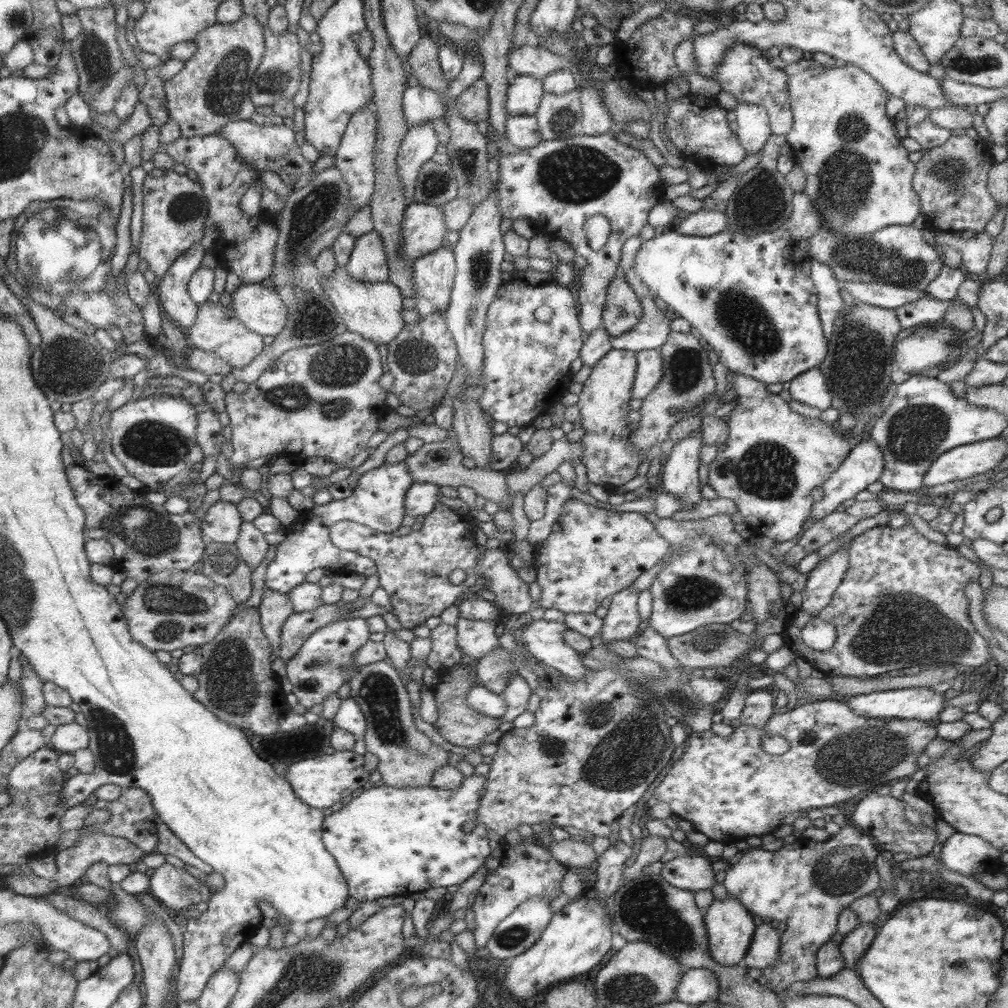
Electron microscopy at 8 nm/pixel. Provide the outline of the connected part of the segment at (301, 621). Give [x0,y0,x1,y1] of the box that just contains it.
[278,603,339,665]

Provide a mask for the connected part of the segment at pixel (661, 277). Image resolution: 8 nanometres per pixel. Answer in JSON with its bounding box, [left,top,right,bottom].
[633,226,827,384]

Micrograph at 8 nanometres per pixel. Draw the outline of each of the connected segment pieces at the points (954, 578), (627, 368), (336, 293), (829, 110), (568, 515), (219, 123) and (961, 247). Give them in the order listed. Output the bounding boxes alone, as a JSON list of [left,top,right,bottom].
[[780,523,992,678],[578,350,642,491],[321,268,407,345],[783,59,920,237],[531,496,673,614],[164,14,264,137],[934,230,992,274]]

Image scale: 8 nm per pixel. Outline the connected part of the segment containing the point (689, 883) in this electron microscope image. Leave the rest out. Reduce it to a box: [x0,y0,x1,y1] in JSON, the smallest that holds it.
[659,853,716,890]

